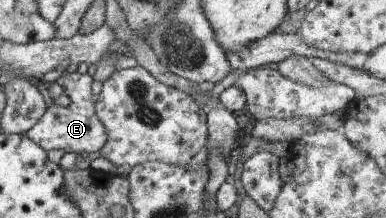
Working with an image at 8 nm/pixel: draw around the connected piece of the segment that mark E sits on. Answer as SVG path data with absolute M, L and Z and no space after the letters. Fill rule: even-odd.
M82 68L76 73L68 73L57 80L58 84L65 90L70 98L68 107L60 107L53 104L47 108L43 118L34 125L25 135L30 137L34 143L39 144L44 151L56 149L70 153L88 153L100 150L108 139L104 123L96 115L96 105L92 94L93 77Z

